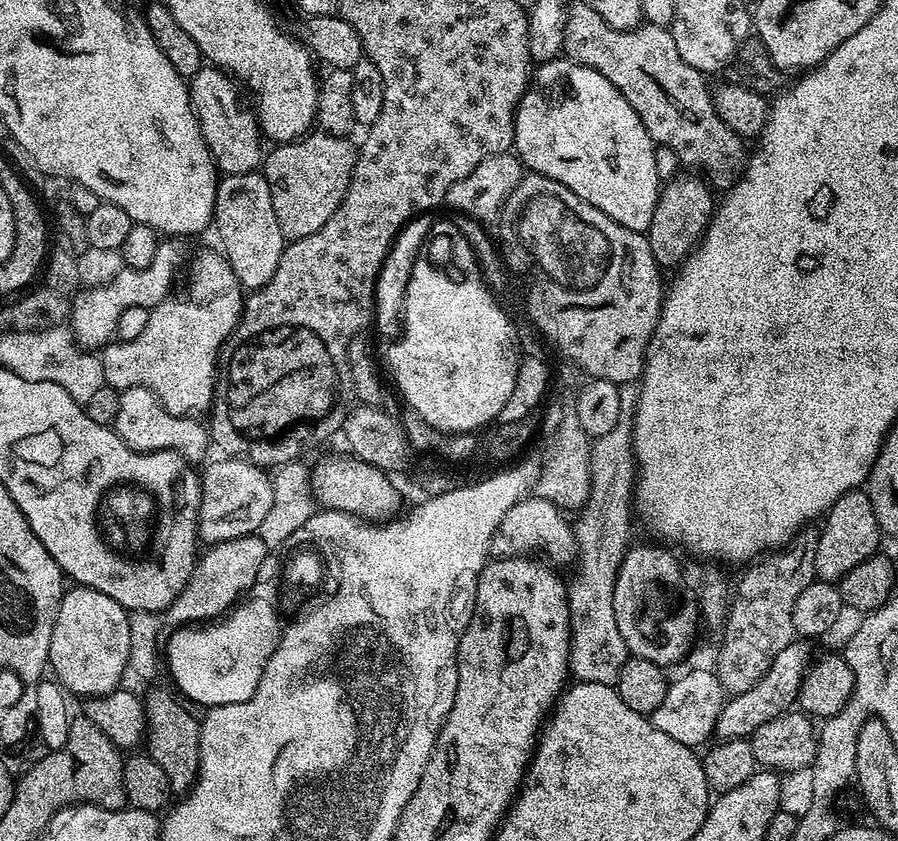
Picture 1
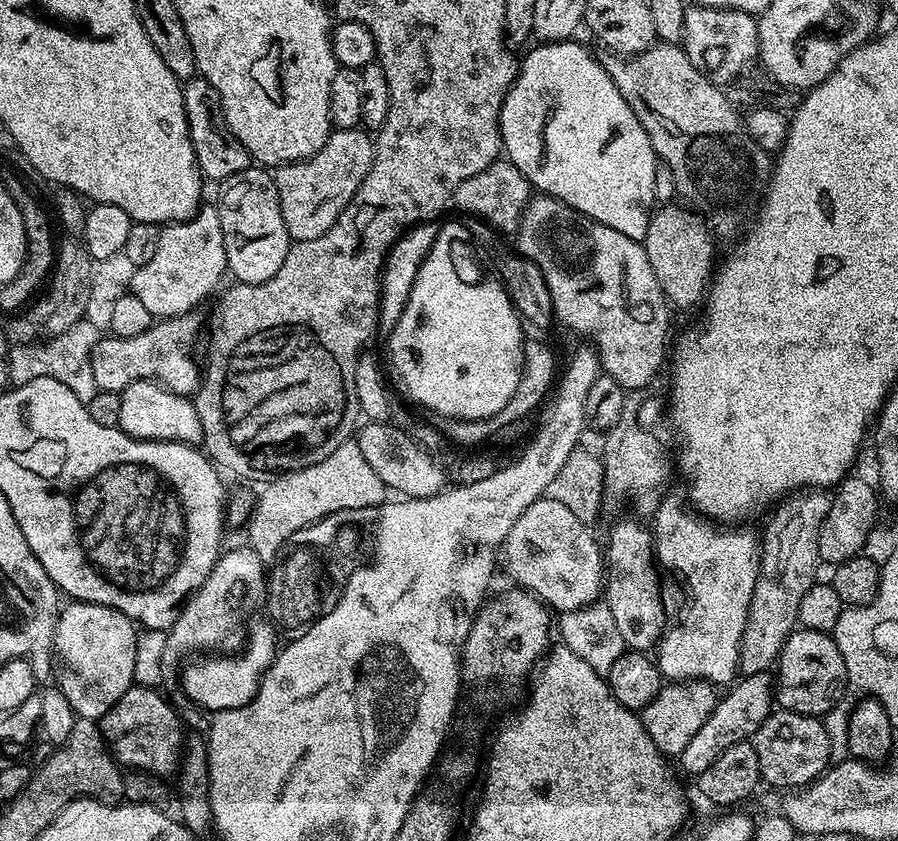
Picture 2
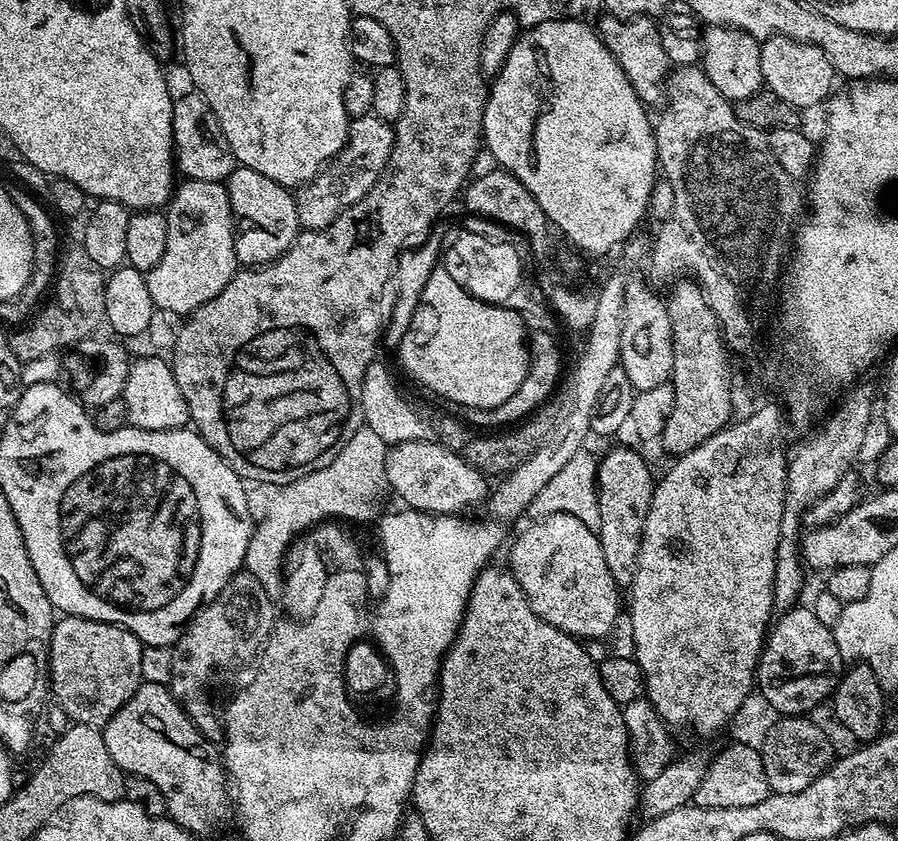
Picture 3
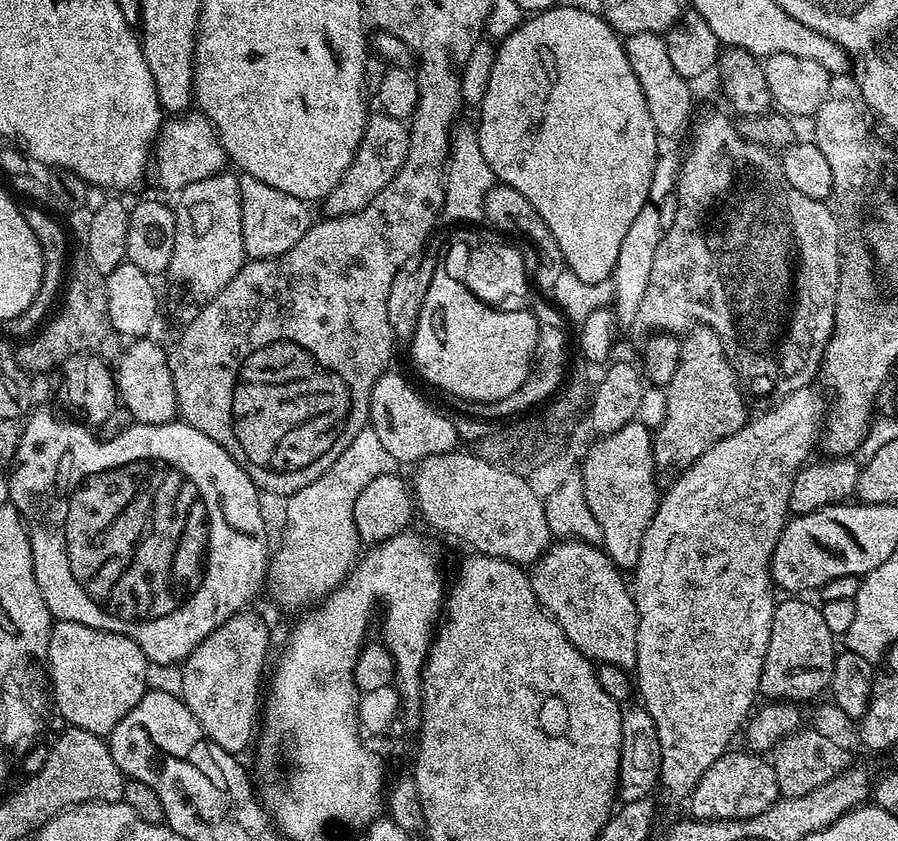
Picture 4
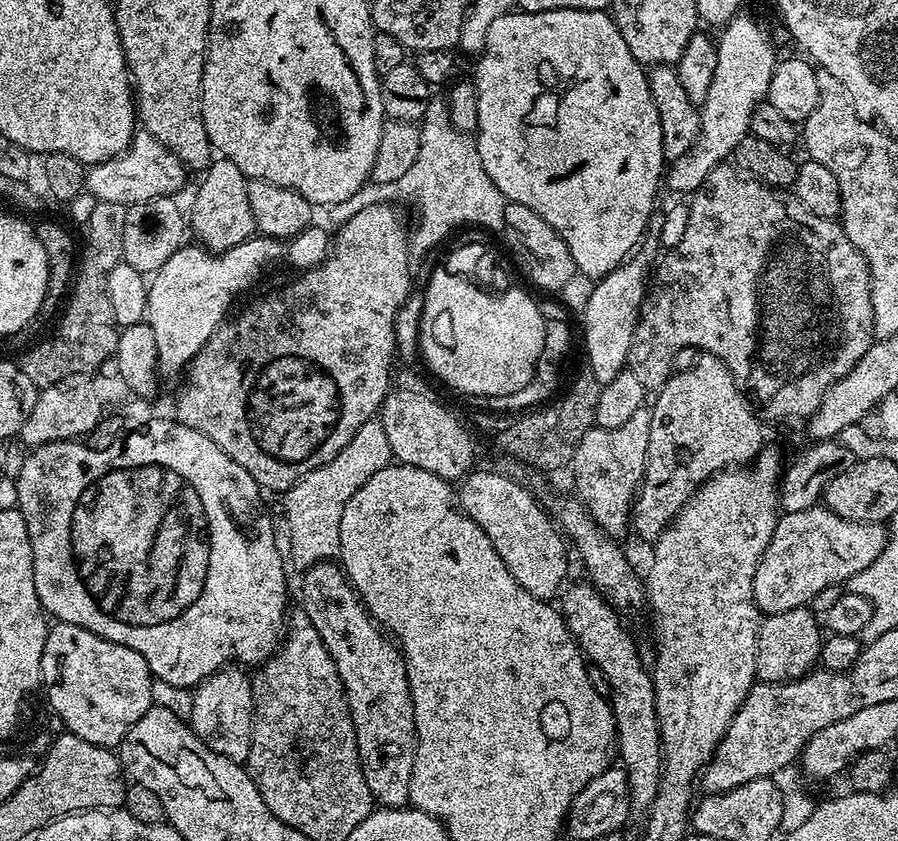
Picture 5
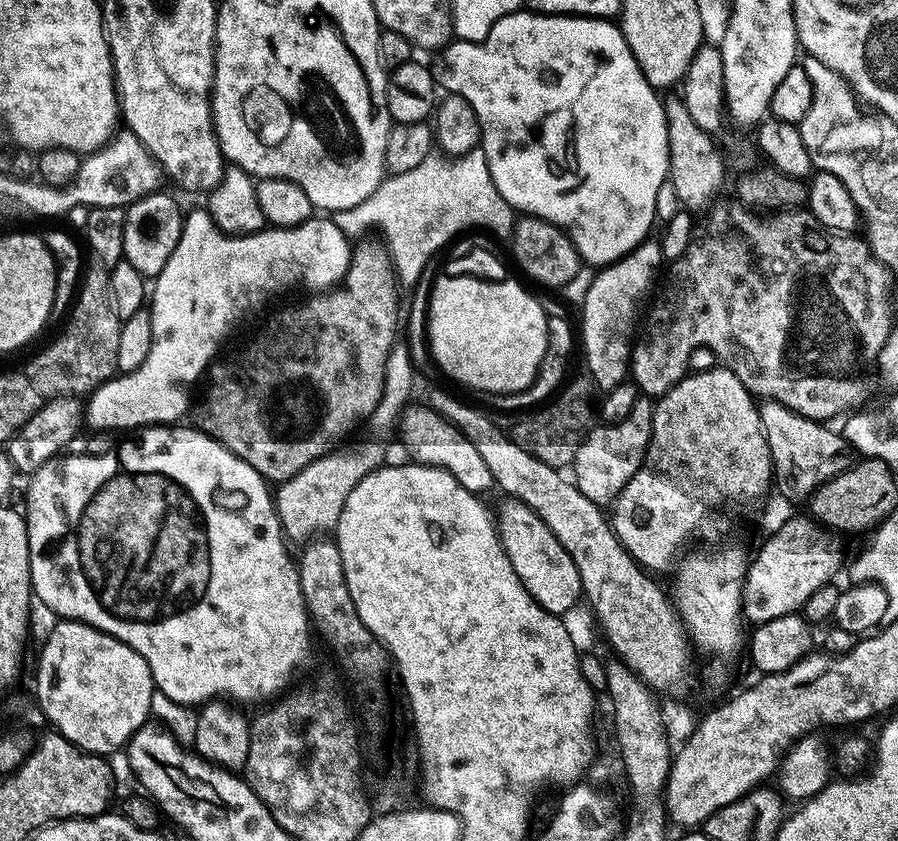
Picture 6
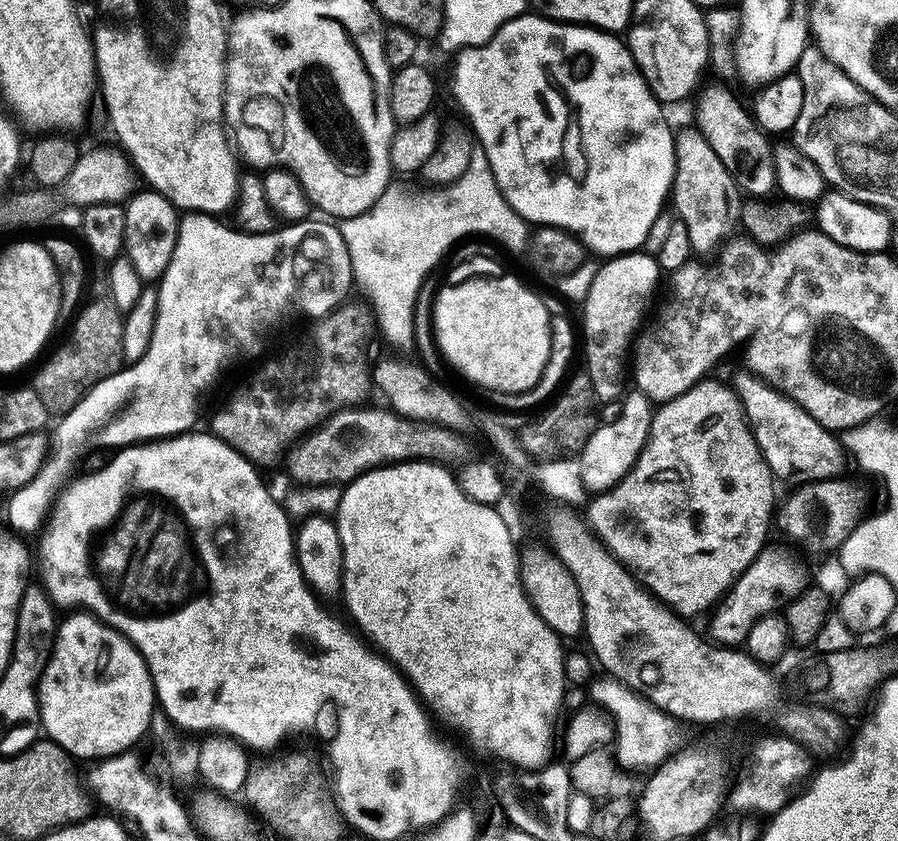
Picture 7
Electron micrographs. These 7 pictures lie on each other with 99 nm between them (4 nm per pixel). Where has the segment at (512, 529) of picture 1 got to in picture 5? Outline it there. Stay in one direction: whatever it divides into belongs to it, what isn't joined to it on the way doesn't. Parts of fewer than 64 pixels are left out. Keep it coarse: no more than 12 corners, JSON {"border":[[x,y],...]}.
{"border":[[590,582],[560,610],[604,672],[629,819],[663,772],[653,680],[619,611]]}

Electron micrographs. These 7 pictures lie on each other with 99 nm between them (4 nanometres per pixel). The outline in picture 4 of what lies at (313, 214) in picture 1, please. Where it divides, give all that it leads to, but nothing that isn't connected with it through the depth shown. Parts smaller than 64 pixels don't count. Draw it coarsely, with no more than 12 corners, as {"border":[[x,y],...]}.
{"border":[[373,111],[323,215],[362,210],[398,174],[409,125]]}

